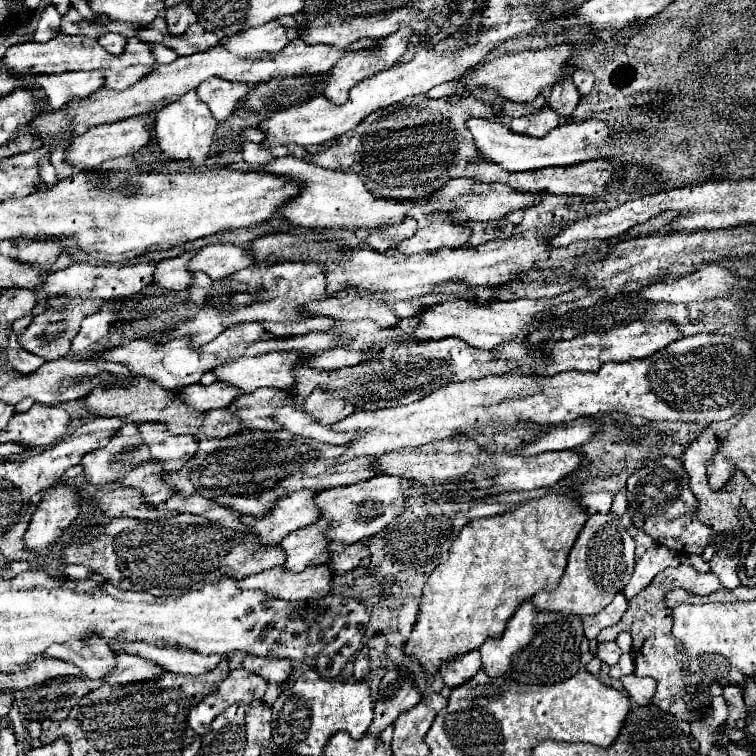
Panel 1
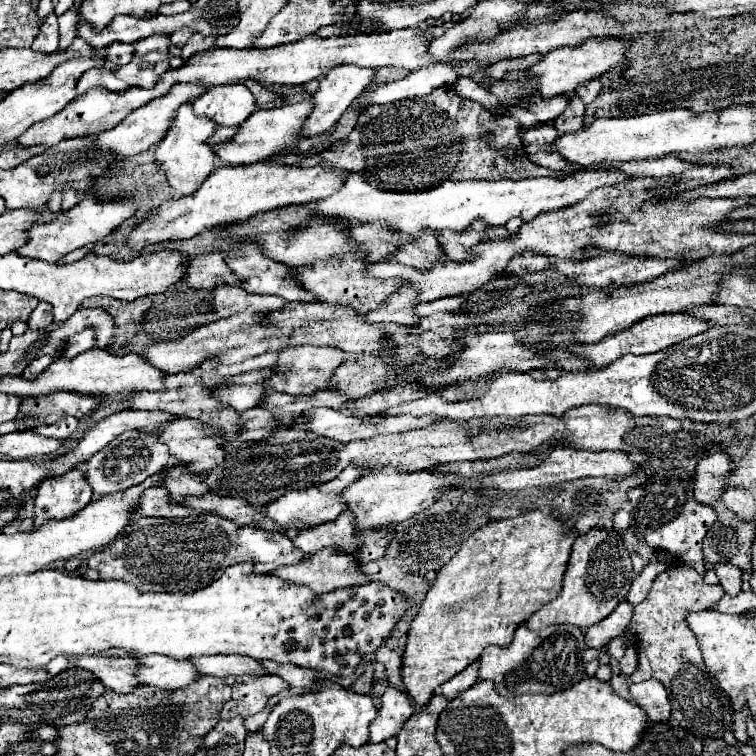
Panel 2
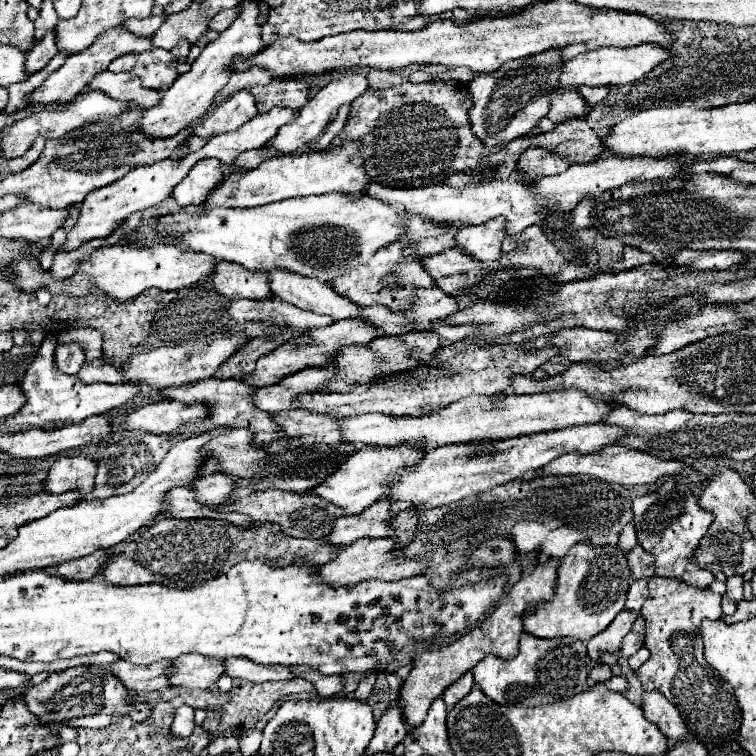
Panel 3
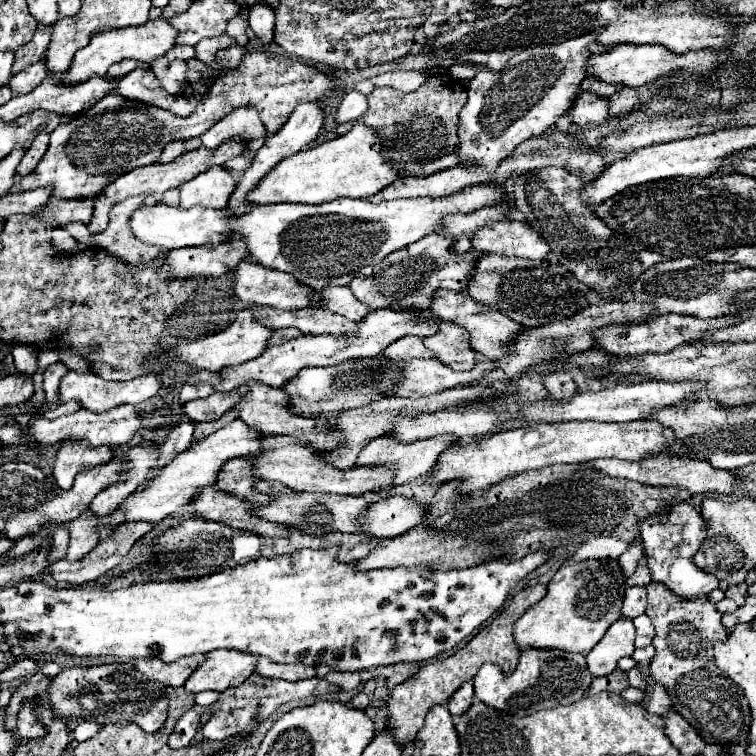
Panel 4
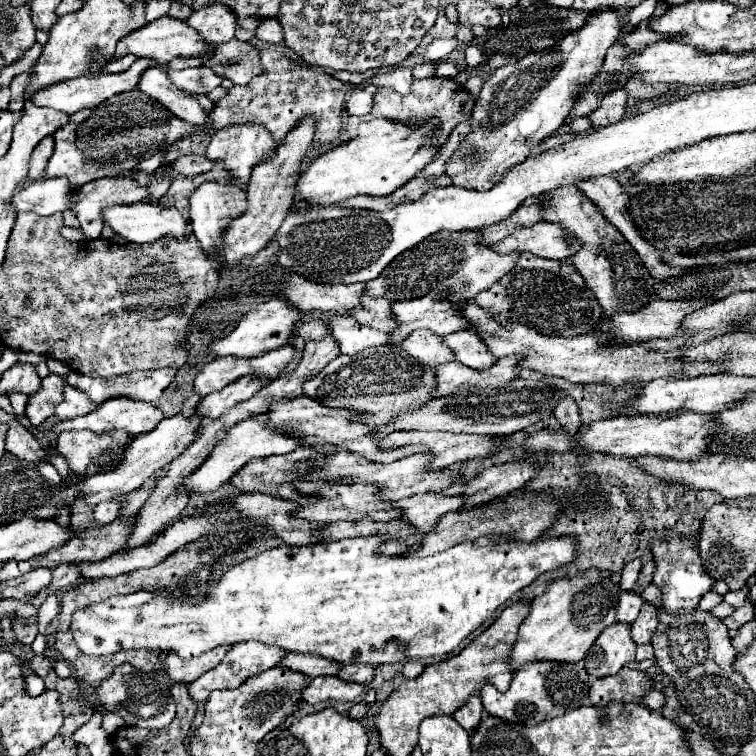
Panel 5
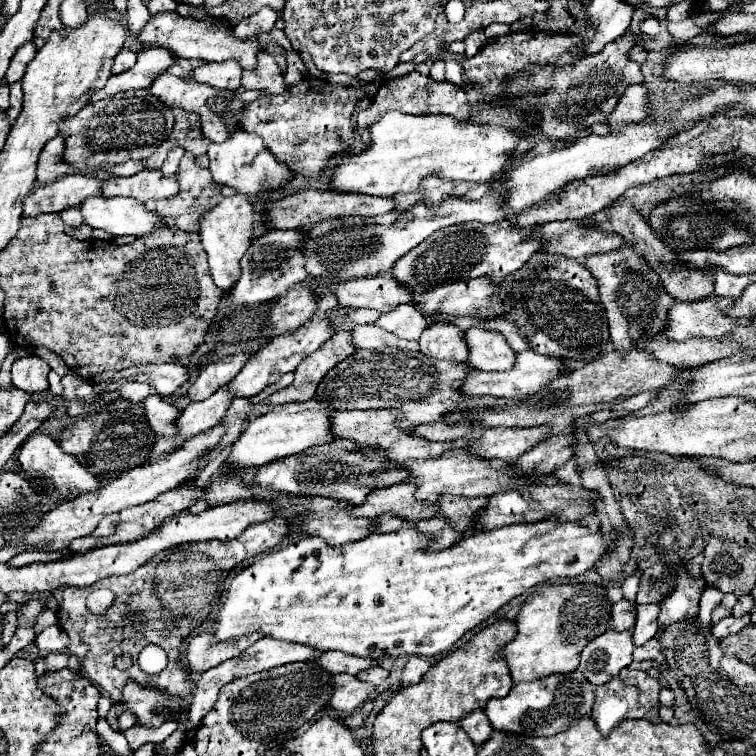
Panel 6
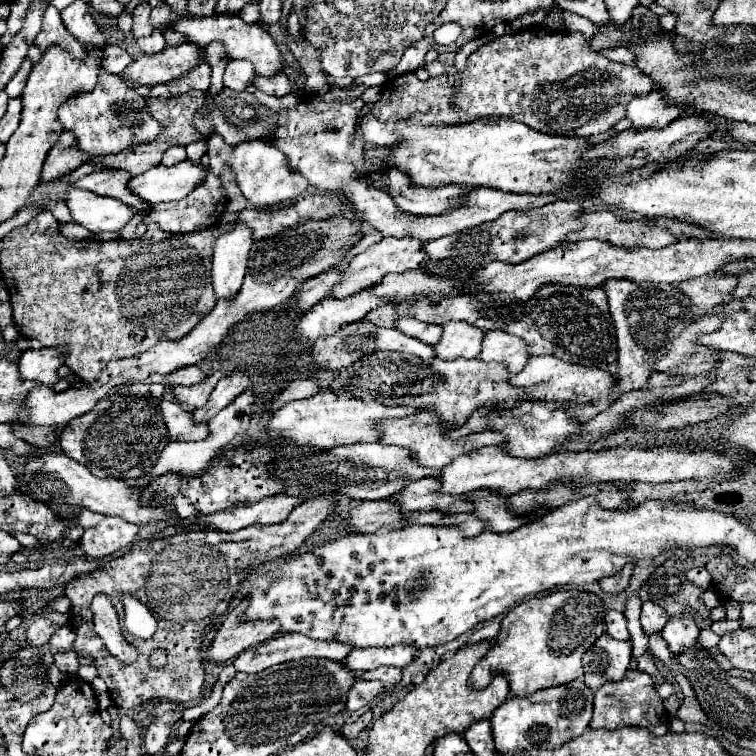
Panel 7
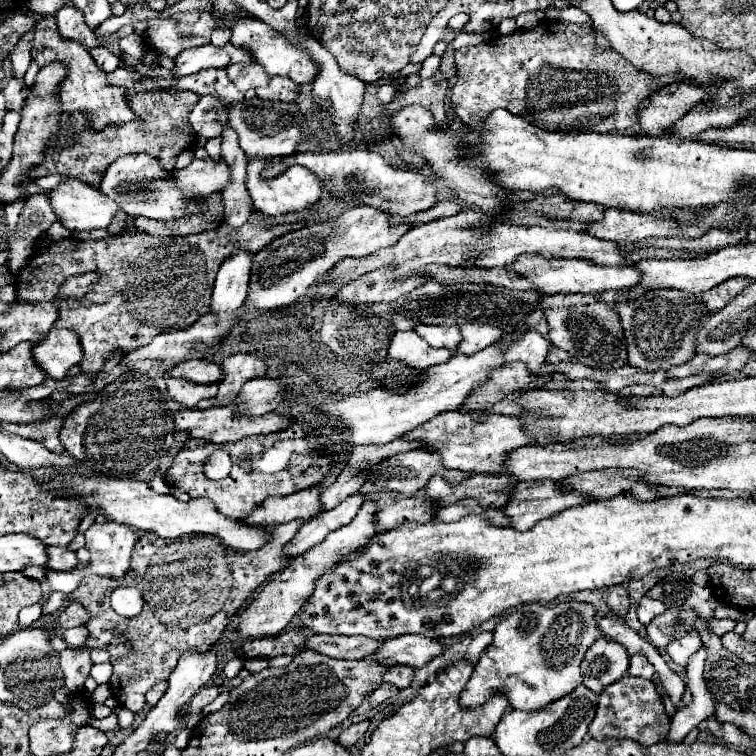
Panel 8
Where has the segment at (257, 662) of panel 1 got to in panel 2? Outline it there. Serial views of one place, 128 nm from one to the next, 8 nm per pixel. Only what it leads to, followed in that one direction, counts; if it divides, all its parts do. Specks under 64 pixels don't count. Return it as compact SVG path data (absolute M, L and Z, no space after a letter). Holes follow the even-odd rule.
M262 662L266 664L266 668L270 668L270 674L276 674L280 678L284 678L290 688L312 688L318 674L314 670L306 670L306 668L298 668L294 664L278 664L278 662Z

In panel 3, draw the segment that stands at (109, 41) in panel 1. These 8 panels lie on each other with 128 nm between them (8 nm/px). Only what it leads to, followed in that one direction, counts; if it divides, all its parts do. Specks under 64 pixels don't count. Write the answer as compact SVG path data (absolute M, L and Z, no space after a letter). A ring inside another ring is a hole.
M120 56L114 64L110 64L108 70L112 72L122 72L122 70L132 70L136 64L136 56Z

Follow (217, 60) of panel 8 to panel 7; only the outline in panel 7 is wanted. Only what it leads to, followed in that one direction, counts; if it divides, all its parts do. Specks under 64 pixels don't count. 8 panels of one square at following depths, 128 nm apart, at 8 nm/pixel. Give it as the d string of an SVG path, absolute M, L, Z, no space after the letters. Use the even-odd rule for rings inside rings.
M182 44L178 48L166 48L160 54L144 54L136 62L132 62L122 78L130 86L130 80L138 80L140 84L160 84L186 76L192 68L204 62L204 50L196 44Z

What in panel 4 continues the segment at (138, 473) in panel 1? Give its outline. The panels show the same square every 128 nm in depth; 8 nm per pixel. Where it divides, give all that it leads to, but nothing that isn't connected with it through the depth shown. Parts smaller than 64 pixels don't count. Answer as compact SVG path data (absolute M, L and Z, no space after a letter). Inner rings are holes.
M234 458L228 464L224 464L222 472L218 474L218 482L216 482L220 490L234 494L242 500L250 500L258 506L274 500L274 496L258 492L254 484L256 484L256 474L252 470L252 462L246 458Z

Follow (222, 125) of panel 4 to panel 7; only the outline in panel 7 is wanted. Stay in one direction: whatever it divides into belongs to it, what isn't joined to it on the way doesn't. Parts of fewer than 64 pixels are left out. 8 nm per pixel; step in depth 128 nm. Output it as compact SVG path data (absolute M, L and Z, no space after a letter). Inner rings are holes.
M214 134L208 138L208 156L210 156L210 170L216 176L226 166L230 166L236 172L238 186L240 186L244 198L248 200L248 204L252 208L258 208L258 210L276 206L286 200L294 200L300 194L304 194L304 190L308 188L308 180L290 168L286 156L282 152L278 152L278 148L274 148L262 140L252 140L246 144L230 146L218 134Z

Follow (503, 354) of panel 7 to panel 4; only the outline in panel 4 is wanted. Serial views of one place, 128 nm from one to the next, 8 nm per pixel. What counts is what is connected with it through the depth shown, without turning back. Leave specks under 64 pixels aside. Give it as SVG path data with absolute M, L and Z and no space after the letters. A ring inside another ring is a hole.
M442 322L442 332L426 338L426 346L432 350L442 348L442 364L454 370L472 370L478 362L478 354L470 346L470 334L450 322Z

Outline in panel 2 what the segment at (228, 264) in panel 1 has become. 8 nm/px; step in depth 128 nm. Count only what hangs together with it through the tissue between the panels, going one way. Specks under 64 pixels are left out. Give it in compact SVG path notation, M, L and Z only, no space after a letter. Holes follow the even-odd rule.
M254 242L234 246L224 256L238 278L260 280L260 294L274 294L286 302L318 302L312 292L304 290L292 268L264 258Z

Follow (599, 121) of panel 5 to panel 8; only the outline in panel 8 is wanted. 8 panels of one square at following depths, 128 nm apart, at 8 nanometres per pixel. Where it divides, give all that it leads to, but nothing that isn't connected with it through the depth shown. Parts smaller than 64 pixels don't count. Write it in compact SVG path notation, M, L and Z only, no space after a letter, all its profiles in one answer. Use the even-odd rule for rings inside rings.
M688 82L674 84L674 92L656 92L650 104L642 106L640 128L650 136L658 136L664 130L672 128L686 112L690 112L696 104L706 98L708 92L704 88L690 86Z

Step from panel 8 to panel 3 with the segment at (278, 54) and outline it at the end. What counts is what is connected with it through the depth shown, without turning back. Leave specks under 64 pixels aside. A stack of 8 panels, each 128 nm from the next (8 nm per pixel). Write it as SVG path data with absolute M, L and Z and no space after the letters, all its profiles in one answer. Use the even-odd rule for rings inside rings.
M116 26L116 28L110 28L106 32L102 32L94 44L90 48L86 48L84 52L80 54L72 54L66 58L64 66L60 70L56 70L32 96L30 96L30 104L68 104L72 102L88 84L90 80L104 72L108 68L108 64L112 60L116 60L118 56L124 56L124 54L142 54L142 52L148 52L152 50L152 38L140 38L140 36L134 36L132 32L128 32L124 26Z

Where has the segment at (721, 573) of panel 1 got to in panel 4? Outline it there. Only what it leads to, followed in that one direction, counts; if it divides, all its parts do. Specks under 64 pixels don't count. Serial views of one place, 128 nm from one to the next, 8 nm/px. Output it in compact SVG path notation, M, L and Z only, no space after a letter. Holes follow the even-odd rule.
M740 584L740 586L732 586L726 590L726 598L732 598L738 606L744 604L744 598L746 598L746 584Z

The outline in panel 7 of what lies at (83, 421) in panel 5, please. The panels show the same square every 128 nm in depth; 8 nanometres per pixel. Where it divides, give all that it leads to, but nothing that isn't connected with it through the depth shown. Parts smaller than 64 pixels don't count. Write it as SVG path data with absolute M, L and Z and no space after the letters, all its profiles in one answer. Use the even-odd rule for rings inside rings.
M162 400L160 402L164 422L170 430L170 438L174 440L204 440L208 438L208 424L198 424L192 418L192 412L184 410L176 402Z

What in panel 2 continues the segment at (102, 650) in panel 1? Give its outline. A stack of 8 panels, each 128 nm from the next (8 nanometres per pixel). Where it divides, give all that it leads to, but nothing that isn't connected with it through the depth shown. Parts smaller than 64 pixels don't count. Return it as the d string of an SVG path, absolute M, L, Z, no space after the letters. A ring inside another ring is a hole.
M78 656L78 666L94 672L102 680L102 684L106 684L106 688L114 690L114 692L128 694L136 686L140 686L138 678L136 678L136 674L138 674L138 660L136 658L106 658L106 656L82 656L80 658Z

